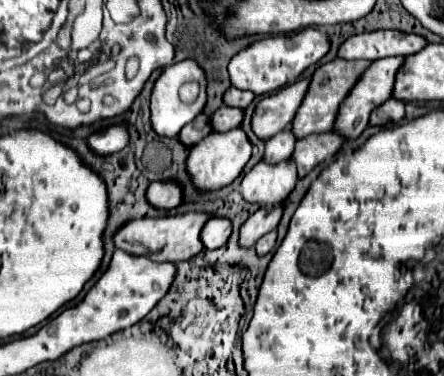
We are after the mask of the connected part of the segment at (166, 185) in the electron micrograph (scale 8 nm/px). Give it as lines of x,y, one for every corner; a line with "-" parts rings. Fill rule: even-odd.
153,181
147,191
149,203
157,209
173,209
183,201
183,187
179,183
169,181

